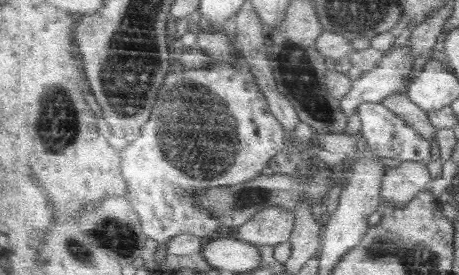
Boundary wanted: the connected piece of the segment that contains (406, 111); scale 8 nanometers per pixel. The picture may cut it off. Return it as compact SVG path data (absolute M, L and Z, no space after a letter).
M408 93L392 95L382 102L384 106L390 110L394 110L394 113L398 116L406 119L406 122L410 125L417 127L422 131L422 137L425 137L428 141L432 141L438 137L438 128L432 125L428 112L418 104L416 104Z

